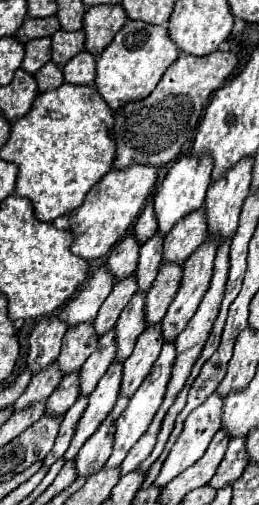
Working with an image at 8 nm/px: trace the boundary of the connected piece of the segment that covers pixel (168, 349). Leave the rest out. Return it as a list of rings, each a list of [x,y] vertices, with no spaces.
[[[166,341],[164,347],[162,347],[162,353],[160,357],[156,359],[152,371],[148,373],[148,377],[142,381],[142,387],[132,395],[126,411],[120,415],[120,419],[116,421],[116,435],[114,435],[114,451],[110,455],[110,459],[106,461],[104,467],[118,467],[124,457],[128,455],[128,451],[132,449],[132,445],[144,435],[144,431],[148,429],[148,423],[152,421],[152,417],[156,415],[158,407],[162,405],[162,399],[164,399],[164,393],[166,393],[166,385],[170,381],[170,375],[172,375],[172,363],[176,359],[176,345],[174,341]]]

